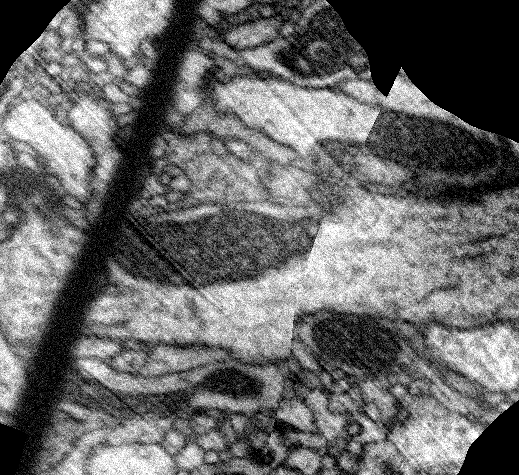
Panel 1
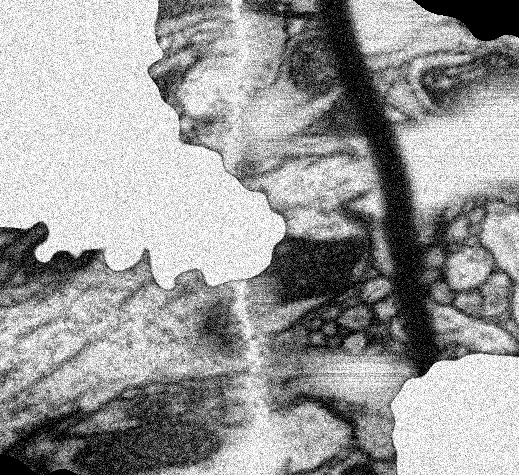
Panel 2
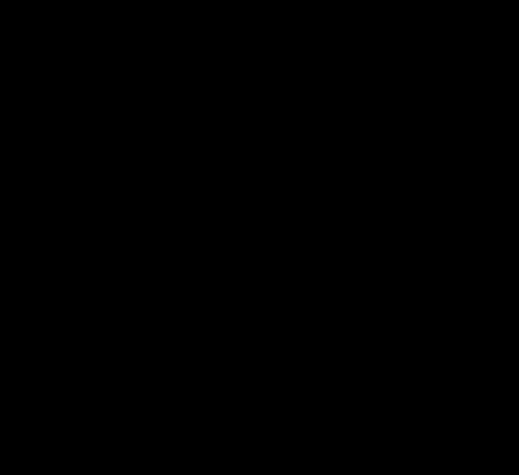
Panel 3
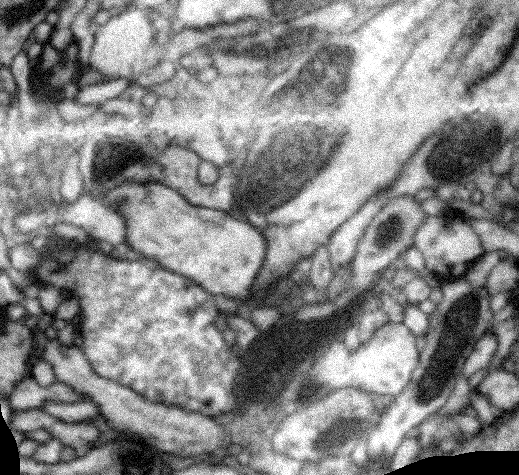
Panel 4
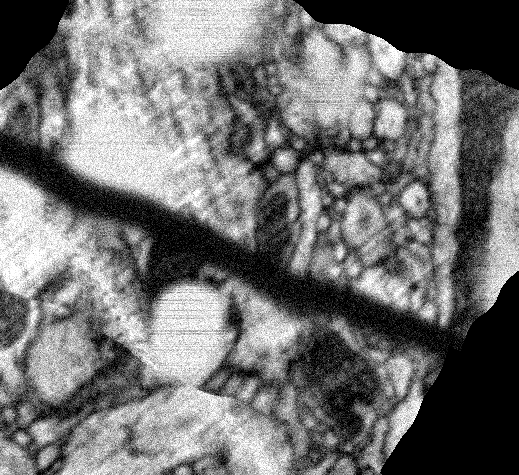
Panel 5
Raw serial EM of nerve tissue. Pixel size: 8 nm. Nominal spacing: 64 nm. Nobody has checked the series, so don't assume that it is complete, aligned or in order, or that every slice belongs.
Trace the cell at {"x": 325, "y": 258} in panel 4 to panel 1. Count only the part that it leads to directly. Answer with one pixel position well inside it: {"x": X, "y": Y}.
{"x": 129, "y": 362}

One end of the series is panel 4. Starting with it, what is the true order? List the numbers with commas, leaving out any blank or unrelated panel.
4, 1, 2, 5

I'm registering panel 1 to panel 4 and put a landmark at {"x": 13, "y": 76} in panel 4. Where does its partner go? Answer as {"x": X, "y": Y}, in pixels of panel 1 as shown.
{"x": 152, "y": 37}

